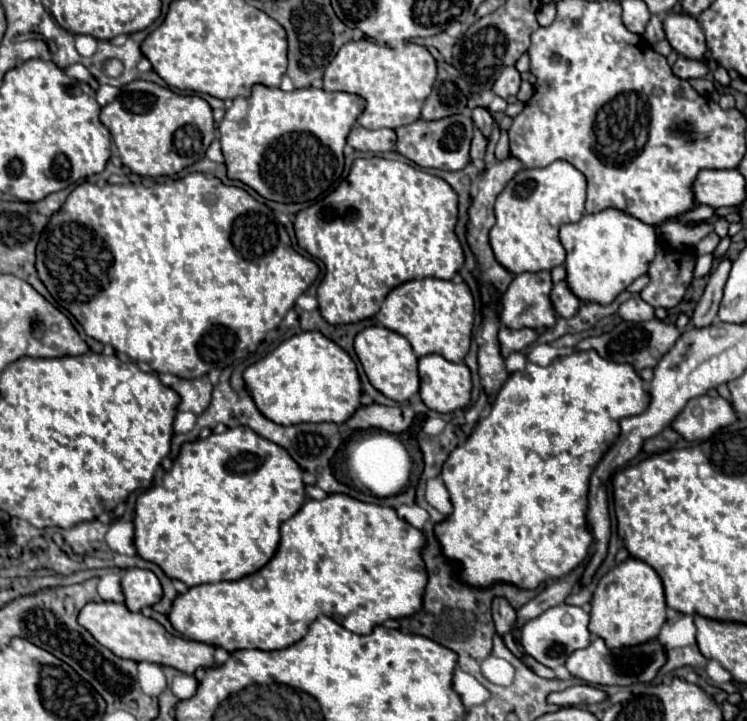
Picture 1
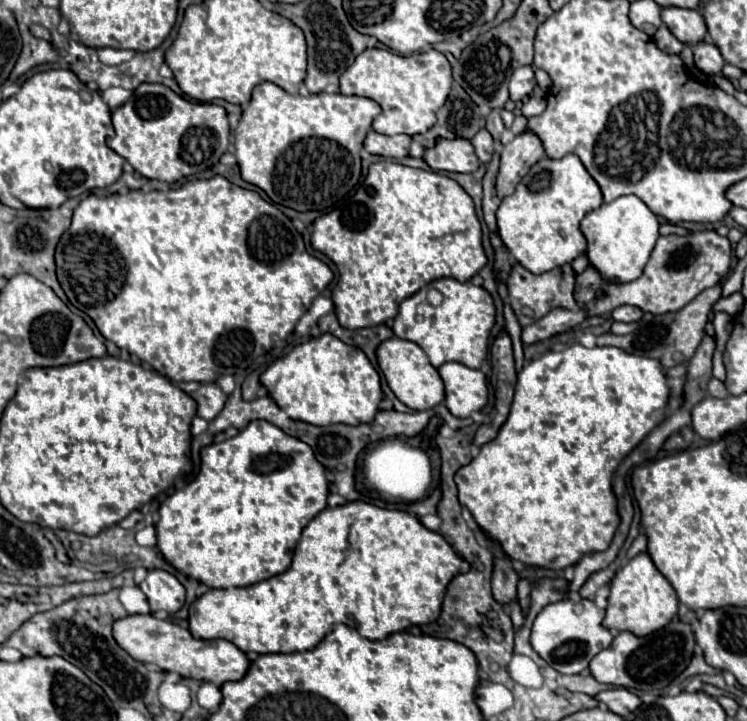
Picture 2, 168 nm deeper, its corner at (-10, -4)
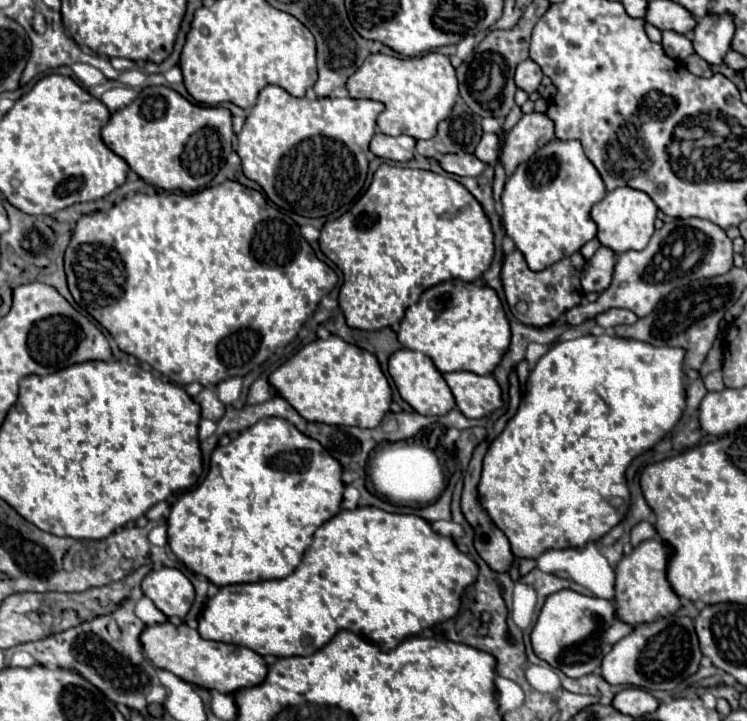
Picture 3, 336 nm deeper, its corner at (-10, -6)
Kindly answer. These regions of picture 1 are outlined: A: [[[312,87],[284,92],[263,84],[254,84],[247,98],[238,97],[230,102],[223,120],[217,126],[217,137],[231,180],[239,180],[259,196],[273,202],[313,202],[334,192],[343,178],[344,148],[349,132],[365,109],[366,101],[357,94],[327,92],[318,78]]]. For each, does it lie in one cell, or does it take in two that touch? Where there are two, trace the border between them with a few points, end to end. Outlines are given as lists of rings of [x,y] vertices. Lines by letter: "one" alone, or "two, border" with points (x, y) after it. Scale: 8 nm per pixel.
A: one

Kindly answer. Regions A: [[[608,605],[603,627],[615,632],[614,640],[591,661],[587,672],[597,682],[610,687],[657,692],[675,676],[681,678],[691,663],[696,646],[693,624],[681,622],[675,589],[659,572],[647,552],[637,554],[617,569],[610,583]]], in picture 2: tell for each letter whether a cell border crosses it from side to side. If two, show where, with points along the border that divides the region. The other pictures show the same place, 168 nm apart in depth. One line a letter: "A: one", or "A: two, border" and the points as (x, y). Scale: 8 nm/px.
A: two, border (679, 617), (674, 617), (659, 630), (640, 637), (629, 630), (615, 632)

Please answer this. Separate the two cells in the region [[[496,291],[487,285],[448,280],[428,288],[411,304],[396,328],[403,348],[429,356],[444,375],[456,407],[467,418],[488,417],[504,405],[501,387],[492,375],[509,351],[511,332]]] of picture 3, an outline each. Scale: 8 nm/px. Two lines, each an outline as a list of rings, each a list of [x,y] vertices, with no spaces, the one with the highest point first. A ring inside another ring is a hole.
[[[448,280],[428,288],[411,304],[396,328],[403,348],[429,356],[443,375],[468,371],[492,375],[509,351],[511,332],[496,291],[487,285]]]
[[[458,371],[446,373],[444,378],[456,400],[456,407],[467,418],[488,417],[504,405],[501,387],[493,375]]]

